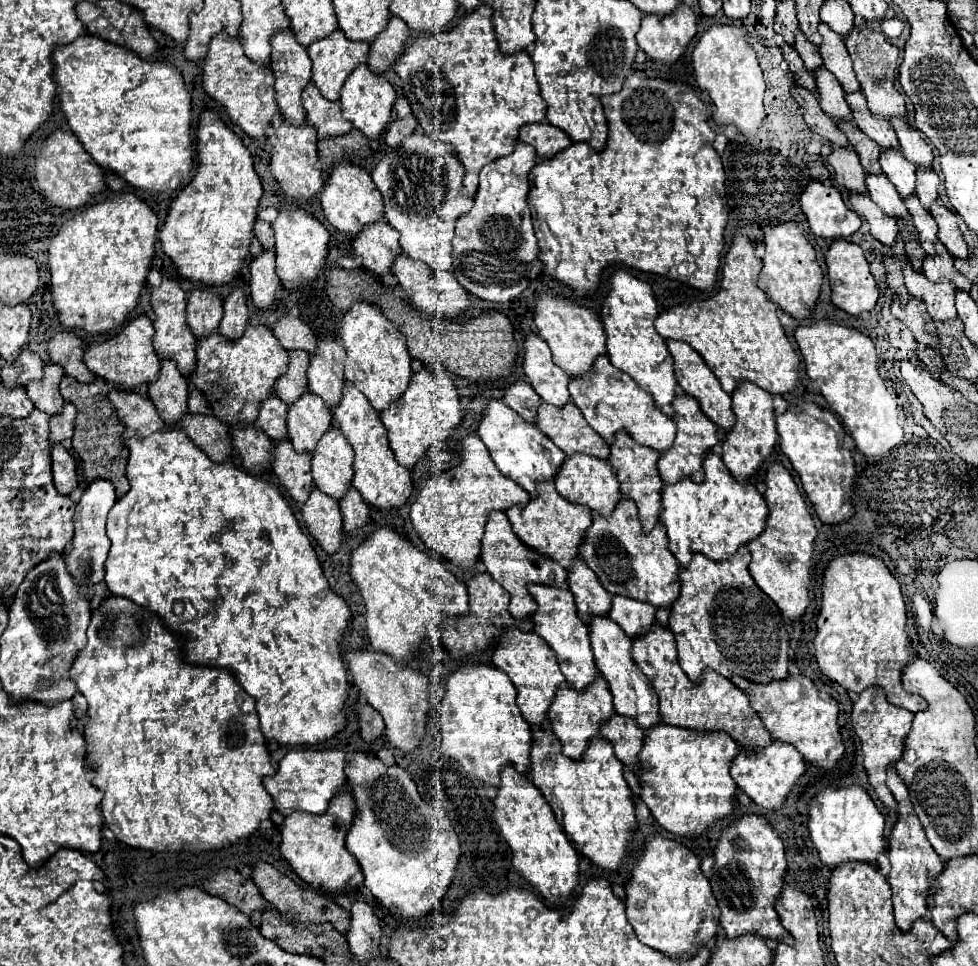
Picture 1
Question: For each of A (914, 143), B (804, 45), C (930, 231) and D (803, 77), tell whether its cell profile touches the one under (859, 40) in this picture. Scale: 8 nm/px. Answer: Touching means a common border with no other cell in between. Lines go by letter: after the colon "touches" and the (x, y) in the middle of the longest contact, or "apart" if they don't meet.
A: touches (897, 117)
B: apart
C: apart
D: apart

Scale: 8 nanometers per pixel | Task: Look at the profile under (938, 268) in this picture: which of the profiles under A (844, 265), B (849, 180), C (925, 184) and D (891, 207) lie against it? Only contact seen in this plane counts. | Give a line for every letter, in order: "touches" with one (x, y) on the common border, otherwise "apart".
A: apart
B: apart
C: apart
D: apart

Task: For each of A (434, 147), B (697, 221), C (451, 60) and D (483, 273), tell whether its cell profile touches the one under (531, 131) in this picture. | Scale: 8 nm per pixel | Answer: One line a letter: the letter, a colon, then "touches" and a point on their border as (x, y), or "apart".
A: apart
B: touches (555, 153)
C: touches (526, 124)
D: touches (530, 145)

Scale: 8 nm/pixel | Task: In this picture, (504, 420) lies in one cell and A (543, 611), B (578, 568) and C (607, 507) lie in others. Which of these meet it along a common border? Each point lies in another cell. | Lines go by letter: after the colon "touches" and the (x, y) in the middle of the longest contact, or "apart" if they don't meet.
A: apart
B: apart
C: touches (558, 468)

